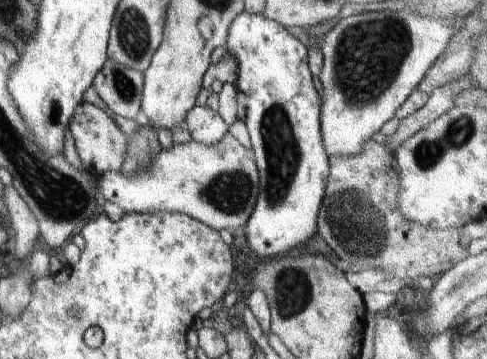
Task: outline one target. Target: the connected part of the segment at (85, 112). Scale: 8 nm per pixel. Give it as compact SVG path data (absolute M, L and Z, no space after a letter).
M83 101L76 107L74 115L72 115L69 131L85 170L92 172L96 177L104 175L108 171L121 171L124 157L128 153L128 138L120 131L120 127L106 115L105 111Z

